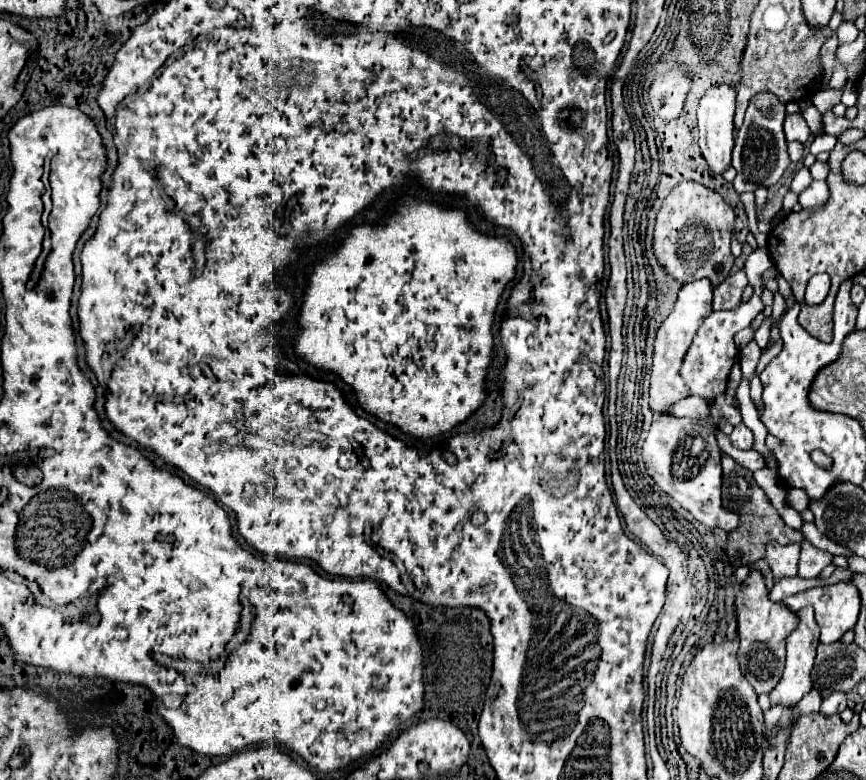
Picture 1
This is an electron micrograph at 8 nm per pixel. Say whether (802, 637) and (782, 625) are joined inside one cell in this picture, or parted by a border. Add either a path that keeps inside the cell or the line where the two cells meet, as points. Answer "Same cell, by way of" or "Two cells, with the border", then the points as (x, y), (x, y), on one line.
Two cells, with the border (769, 694), (782, 678), (782, 673), (785, 669), (786, 637), (792, 631), (795, 631), (795, 626), (799, 624), (796, 610)

